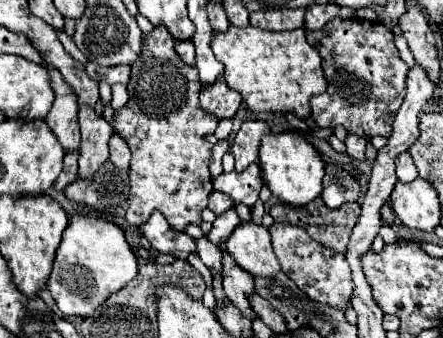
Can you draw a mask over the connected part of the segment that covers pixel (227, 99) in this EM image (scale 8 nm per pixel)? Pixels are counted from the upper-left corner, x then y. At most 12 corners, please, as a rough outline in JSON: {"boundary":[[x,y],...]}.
{"boundary":[[219,77],[201,91],[201,107],[217,119],[237,113],[241,95]]}

